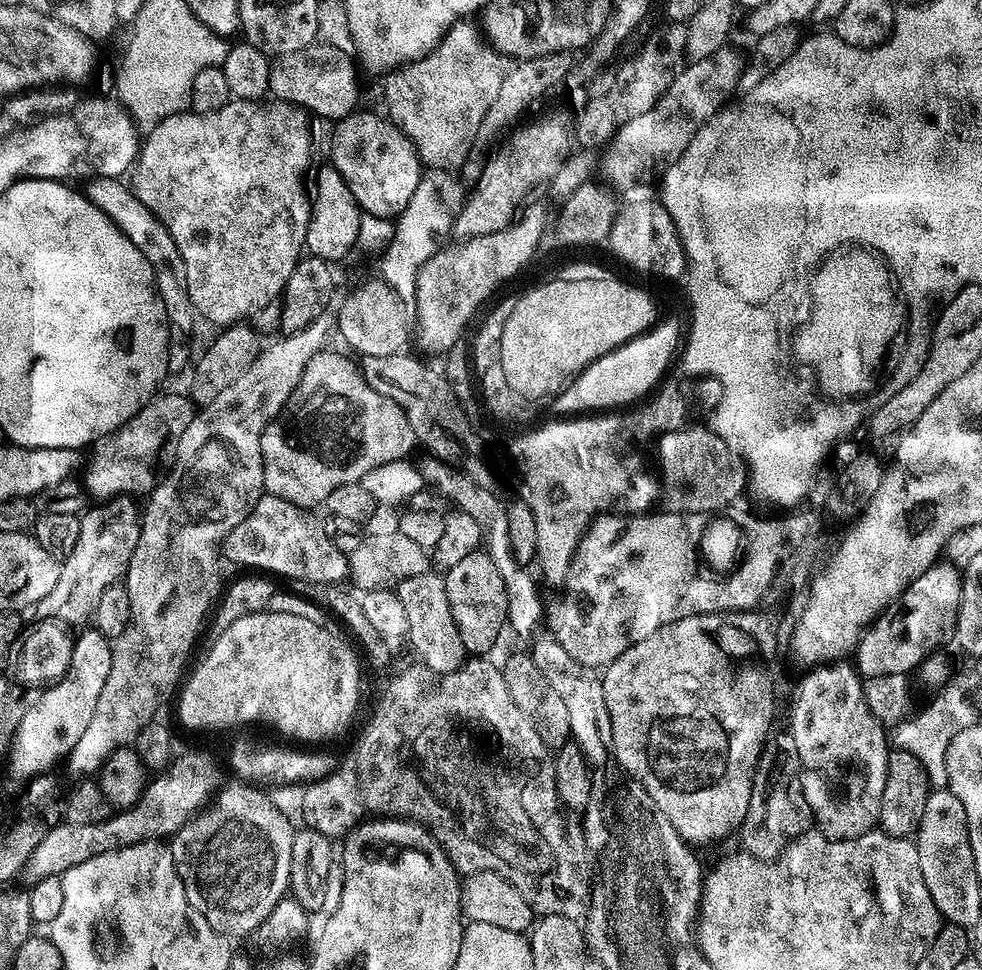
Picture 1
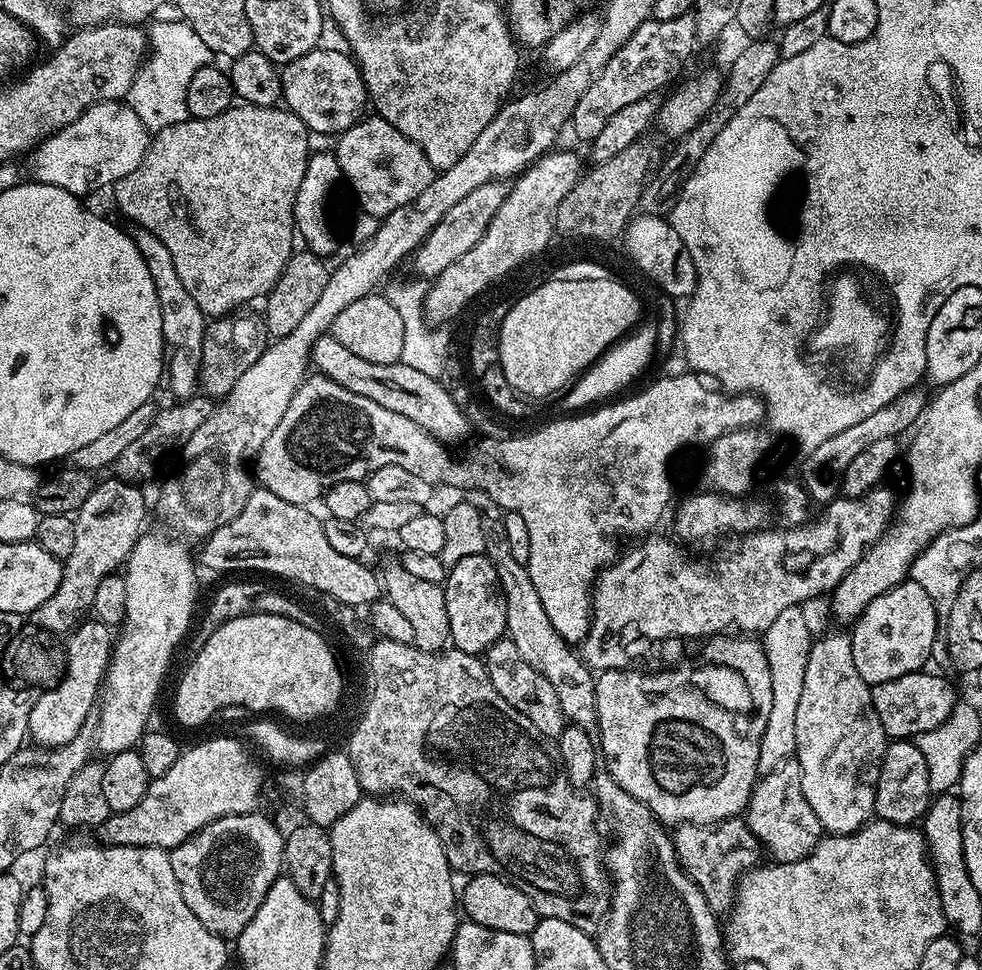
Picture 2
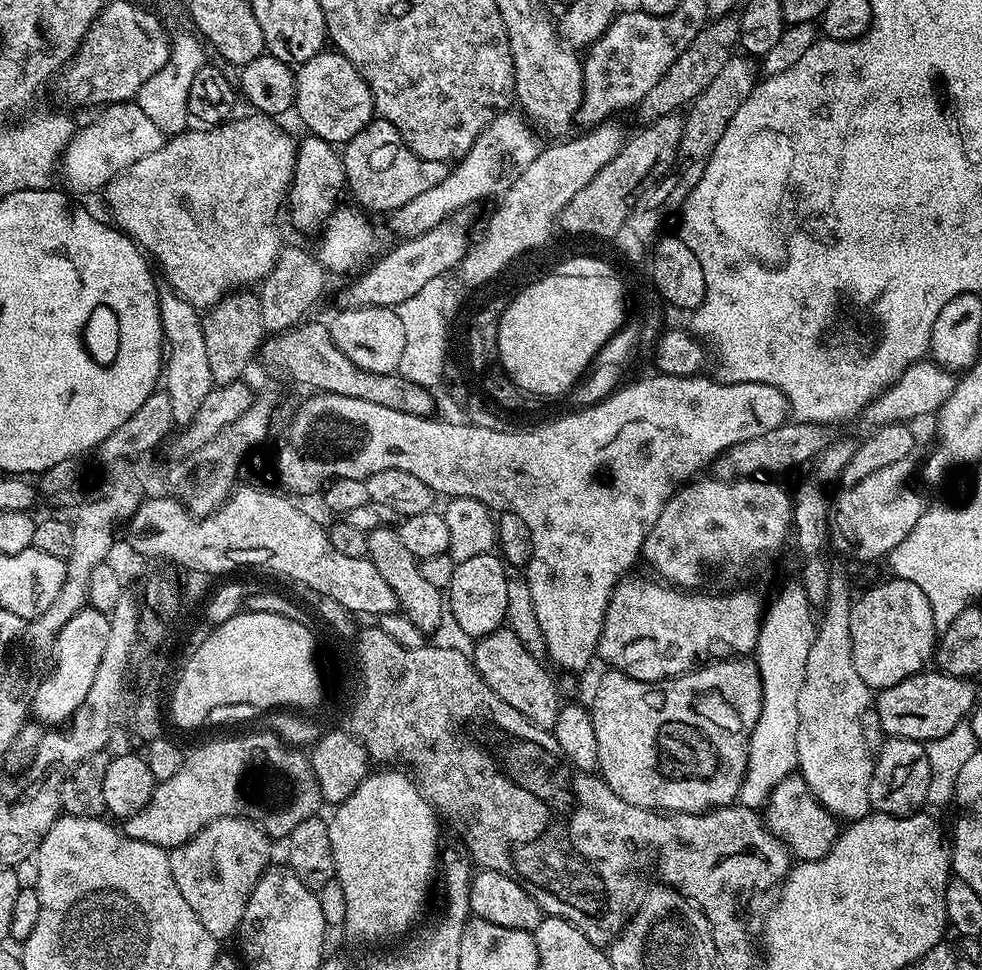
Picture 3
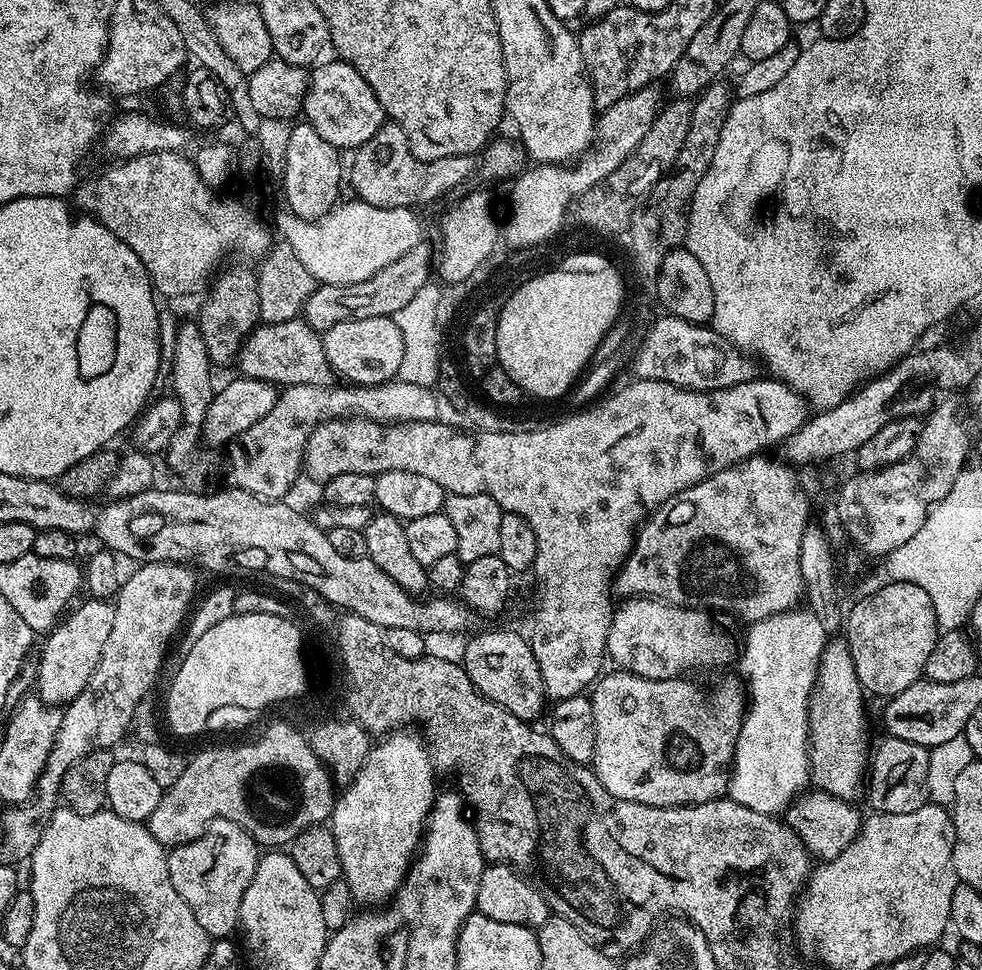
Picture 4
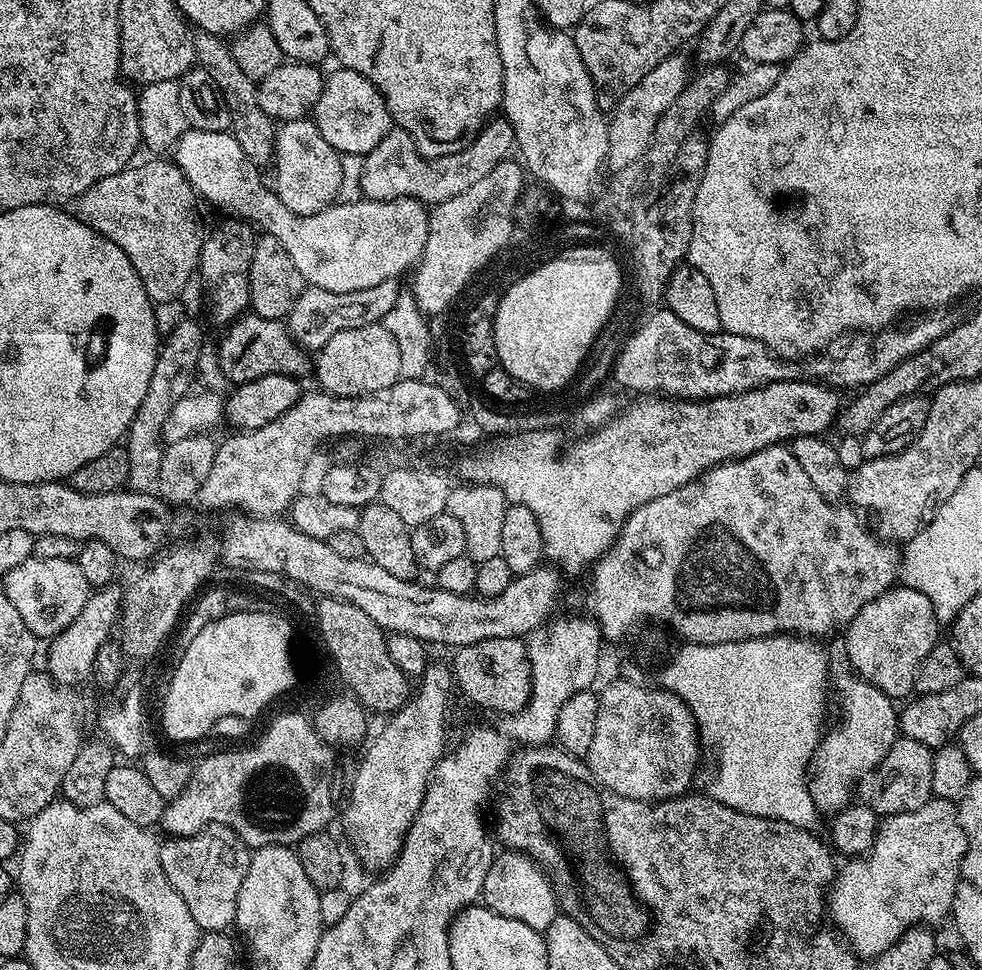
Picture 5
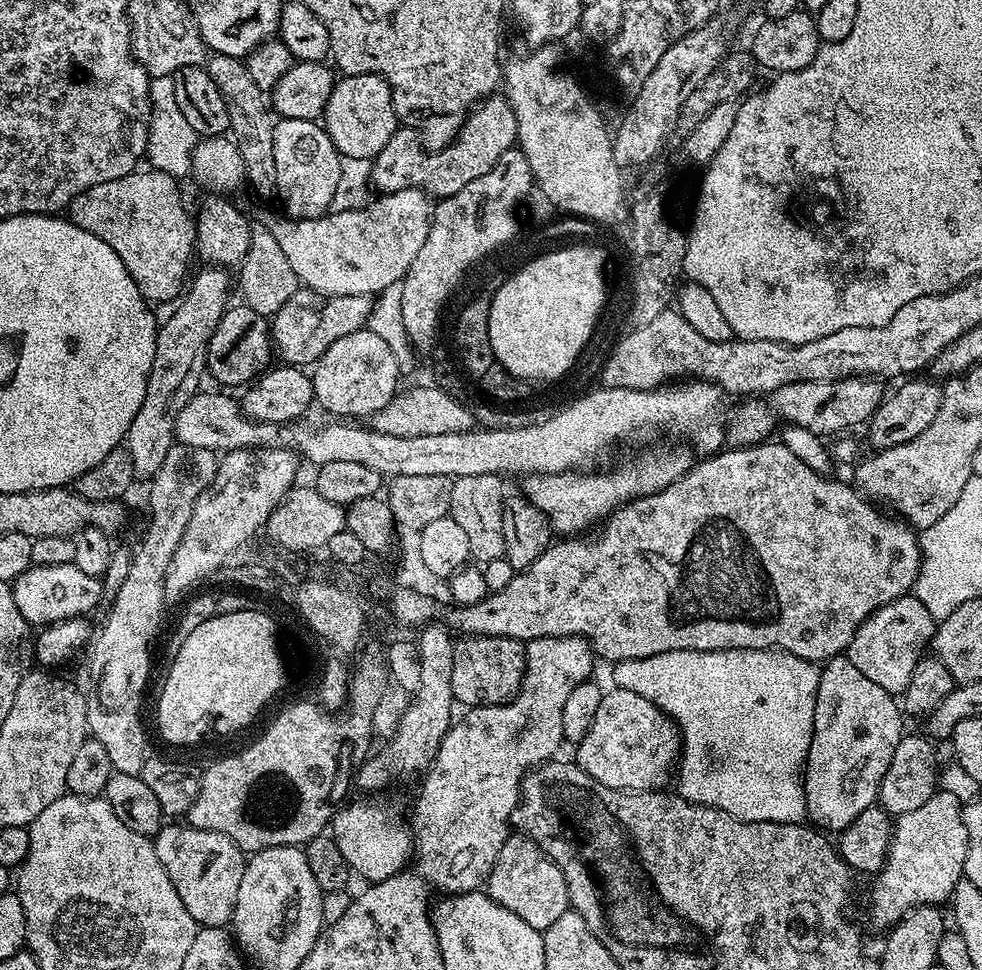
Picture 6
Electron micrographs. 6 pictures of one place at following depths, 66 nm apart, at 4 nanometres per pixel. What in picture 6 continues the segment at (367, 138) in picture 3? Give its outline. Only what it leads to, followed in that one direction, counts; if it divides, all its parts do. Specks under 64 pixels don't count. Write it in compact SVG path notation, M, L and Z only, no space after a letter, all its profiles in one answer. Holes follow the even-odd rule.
M493 94L481 100L469 112L468 119L464 121L464 127L460 130L460 135L451 144L447 144L445 148L439 150L425 148L424 143L412 128L397 127L390 142L386 142L386 146L382 146L382 150L378 150L378 154L371 159L371 187L380 194L423 188L433 198L453 196L458 194L458 190L462 190L462 186L474 182L474 178L482 178L482 174L487 174L493 168L498 162L498 158L502 158L502 154L506 154L506 150L510 150L517 143L517 130L518 123L515 121L514 110L511 109L511 104L504 94Z

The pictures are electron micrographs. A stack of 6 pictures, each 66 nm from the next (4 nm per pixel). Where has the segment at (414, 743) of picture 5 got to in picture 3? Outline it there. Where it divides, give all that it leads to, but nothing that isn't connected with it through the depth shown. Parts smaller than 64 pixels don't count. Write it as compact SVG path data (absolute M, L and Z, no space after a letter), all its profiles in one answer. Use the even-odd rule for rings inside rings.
M376 770L365 776L364 781L346 798L346 802L335 805L333 816L327 817L330 830L330 850L334 850L334 866L336 867L335 881L340 883L345 892L345 920L343 927L356 940L388 940L391 936L400 936L420 915L428 904L428 891L432 888L432 875L438 872L438 853L440 848L440 828L435 808L420 791L419 784L404 770Z

